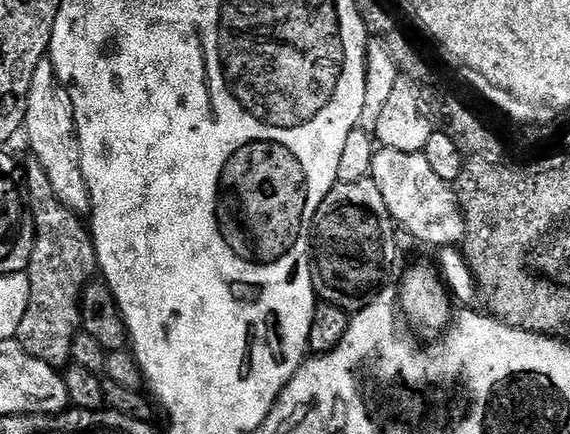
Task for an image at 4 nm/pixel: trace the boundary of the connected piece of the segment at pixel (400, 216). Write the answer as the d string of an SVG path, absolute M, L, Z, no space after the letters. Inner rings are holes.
M383 147L377 148L370 180L382 191L386 199L388 213L393 222L413 242L435 247L456 247L464 240L464 217L460 214L460 204L456 201L453 186L438 179L423 152L406 154Z

